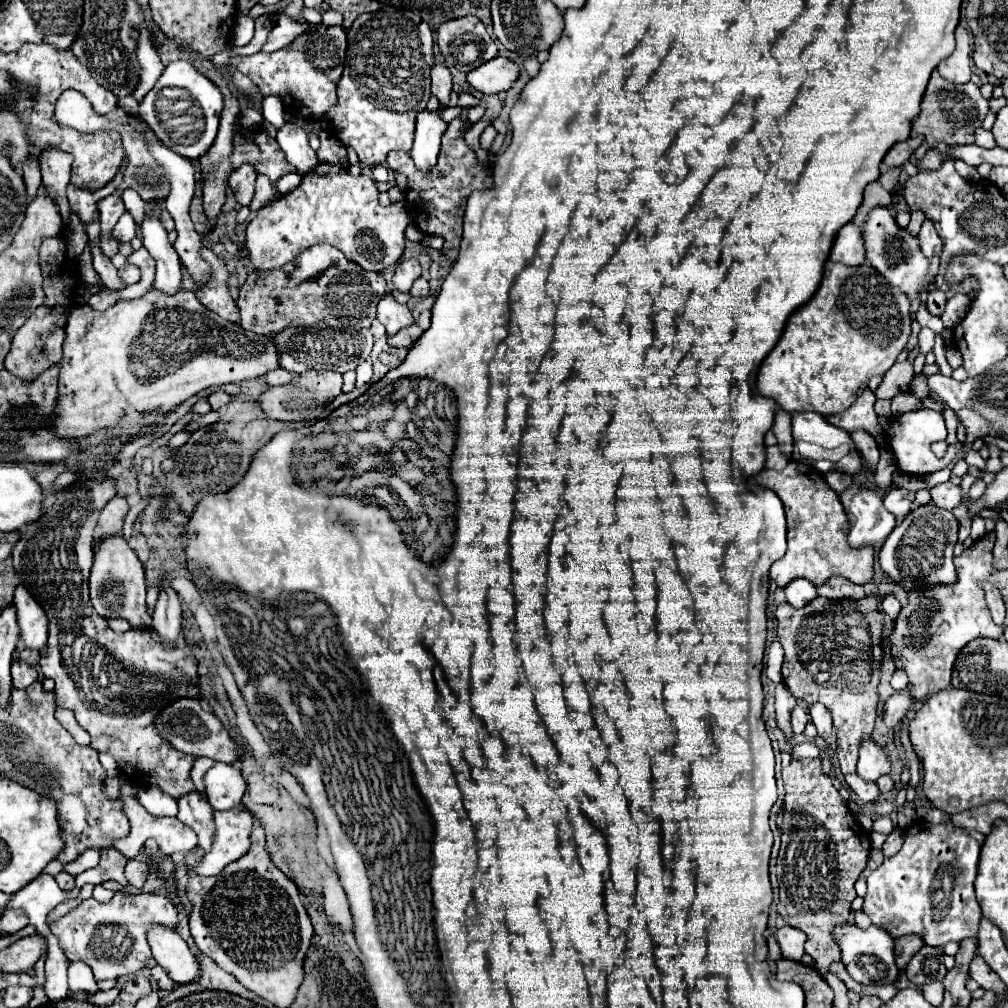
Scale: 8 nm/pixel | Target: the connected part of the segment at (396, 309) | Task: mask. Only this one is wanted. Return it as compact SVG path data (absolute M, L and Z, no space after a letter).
M384 295L378 303L378 321L386 327L388 335L394 335L396 329L408 327L414 323L412 313L406 305L400 305L392 295Z

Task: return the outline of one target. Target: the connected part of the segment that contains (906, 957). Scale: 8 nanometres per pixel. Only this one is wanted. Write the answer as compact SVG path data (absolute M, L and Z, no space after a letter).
M904 935L904 937L898 937L896 939L896 947L894 947L894 953L896 953L896 967L900 971L906 969L908 961L918 953L918 949L922 947L922 939L916 937L916 935Z

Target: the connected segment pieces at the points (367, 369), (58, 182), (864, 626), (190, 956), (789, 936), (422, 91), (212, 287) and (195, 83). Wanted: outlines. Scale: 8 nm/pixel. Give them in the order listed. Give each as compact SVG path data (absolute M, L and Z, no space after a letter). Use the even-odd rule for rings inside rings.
M364 361L358 369L356 369L356 387L362 387L364 383L370 383L372 379L372 365L368 361Z
M44 149L44 153L40 153L42 183L50 197L66 195L66 185L70 183L70 165L72 157L60 149Z
M882 573L880 577L880 587L878 591L872 593L872 597L862 597L858 601L854 599L840 599L840 601L830 601L824 597L816 597L812 603L808 603L802 609L796 609L788 603L780 603L776 609L776 619L778 619L778 641L784 647L784 665L782 665L782 677L786 687L796 699L806 701L808 705L812 703L822 703L830 709L834 715L834 729L836 729L836 753L838 753L838 763L840 771L844 775L844 781L848 787L864 801L864 803L874 803L880 797L878 785L874 781L864 781L856 773L856 761L858 761L858 749L860 749L860 739L874 729L876 721L876 705L878 705L878 685L880 685L880 675L882 675L882 659L884 659L884 649L882 649L882 627L884 627L884 615L880 611L880 597L894 595L892 581L888 575Z
M156 925L148 933L148 943L152 947L156 963L176 985L186 985L200 977L200 965L194 953L176 931L160 929L160 925Z
M784 925L782 929L776 931L776 941L782 949L782 955L786 959L792 959L792 961L800 961L800 957L804 955L804 943L806 943L806 937L800 929L794 929L794 927L788 927Z
M382 7L376 13L360 15L348 29L348 55L344 75L338 83L338 103L328 111L330 127L344 145L352 145L360 161L368 167L382 165L394 149L410 151L414 141L416 115L426 109L430 99L430 67L434 63L432 31L418 13Z
M208 247L202 249L202 257L212 265L212 281L202 285L196 293L196 297L200 299L200 303L204 303L206 309L218 313L222 319L226 321L238 321L238 307L236 301L230 297L228 293L228 271L226 265L220 257L214 255L214 251L210 251Z
M174 61L166 67L164 75L140 103L138 115L172 151L188 159L198 159L212 147L212 141L216 139L222 109L222 91L212 81L208 81L208 77L198 73L188 61ZM182 97L188 97L188 101L184 101Z

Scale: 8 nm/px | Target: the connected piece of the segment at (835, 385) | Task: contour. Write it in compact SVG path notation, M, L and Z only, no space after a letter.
M826 261L824 279L818 291L812 295L808 303L804 303L792 317L786 321L780 341L762 361L758 373L758 391L764 397L772 397L784 411L814 411L824 417L846 411L856 397L868 387L868 381L874 375L884 375L896 361L898 353L906 347L912 333L912 317L910 317L910 301L900 293L900 289L892 289L872 265L864 263L860 267L848 267L840 263Z

